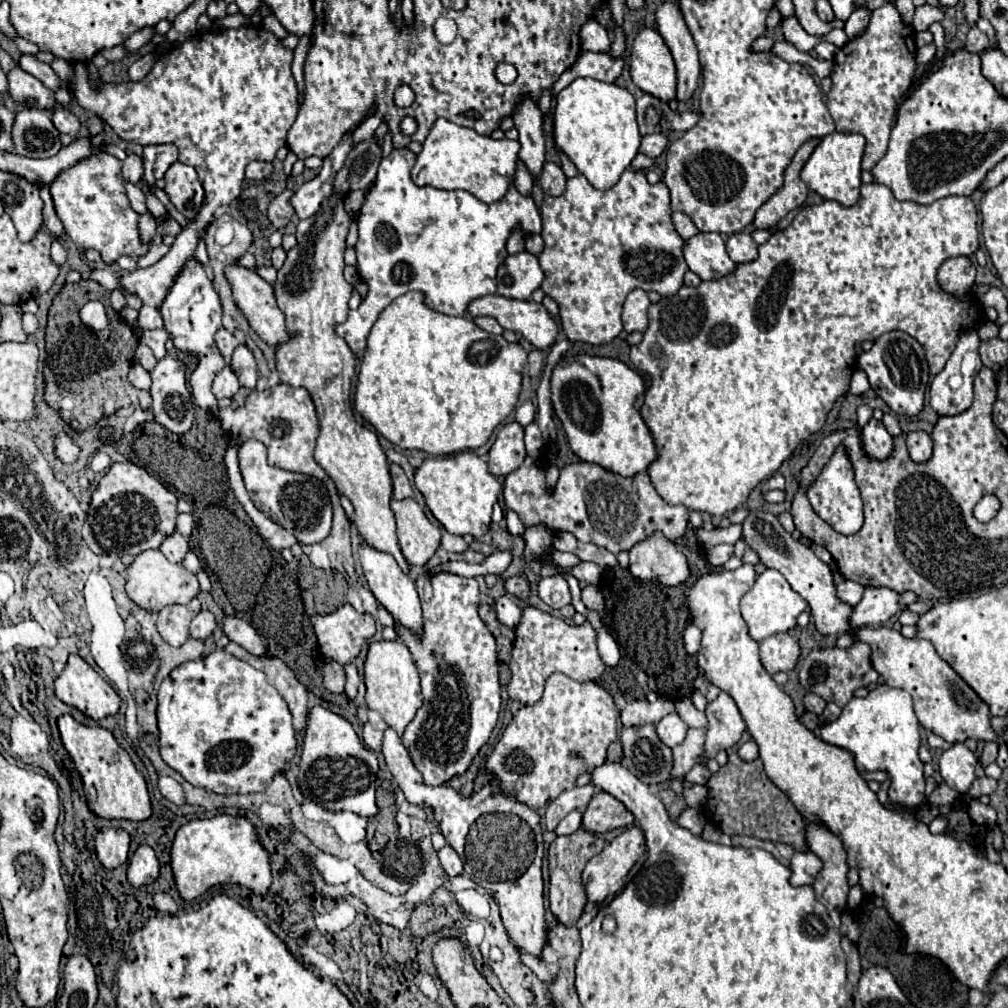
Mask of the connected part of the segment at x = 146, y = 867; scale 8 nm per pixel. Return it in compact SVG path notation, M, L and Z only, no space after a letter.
M140 846L128 862L128 882L136 888L152 884L158 878L158 858L150 846Z

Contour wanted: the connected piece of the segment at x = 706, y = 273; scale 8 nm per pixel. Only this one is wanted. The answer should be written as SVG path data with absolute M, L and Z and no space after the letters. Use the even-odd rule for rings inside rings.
M700 232L684 240L684 258L688 268L702 280L722 278L736 268L724 248L724 238L716 232Z

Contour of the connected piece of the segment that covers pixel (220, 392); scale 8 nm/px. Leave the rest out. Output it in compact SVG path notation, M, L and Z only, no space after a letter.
M226 364L214 378L212 392L216 398L232 398L240 388L240 382L236 380L236 374L232 372L232 366Z

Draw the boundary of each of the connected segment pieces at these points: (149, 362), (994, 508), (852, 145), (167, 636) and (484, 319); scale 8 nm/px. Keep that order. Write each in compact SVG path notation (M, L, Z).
M140 344L140 346L138 346L138 350L136 350L136 362L138 362L142 368L146 368L148 372L152 372L152 368L156 366L154 352L152 352L148 346Z
M992 494L988 496L982 496L982 500L974 506L974 516L980 520L980 522L990 521L1000 509L1000 500Z
M832 132L820 140L806 166L802 168L800 178L808 184L810 190L818 192L826 200L840 202L842 206L852 206L860 198L860 172L862 172L862 156L864 156L866 140L860 134L840 134Z
M192 600L190 604L184 606L164 606L158 614L156 614L156 626L160 636L170 644L170 646L182 646L190 634L188 634L188 626L192 622L192 618L198 614L200 604L198 600Z
M480 316L480 318L474 318L474 324L476 326L480 326L482 330L486 330L486 332L490 332L490 334L496 334L496 336L500 336L504 330L502 330L502 326L494 320L494 318L488 318L488 316Z

